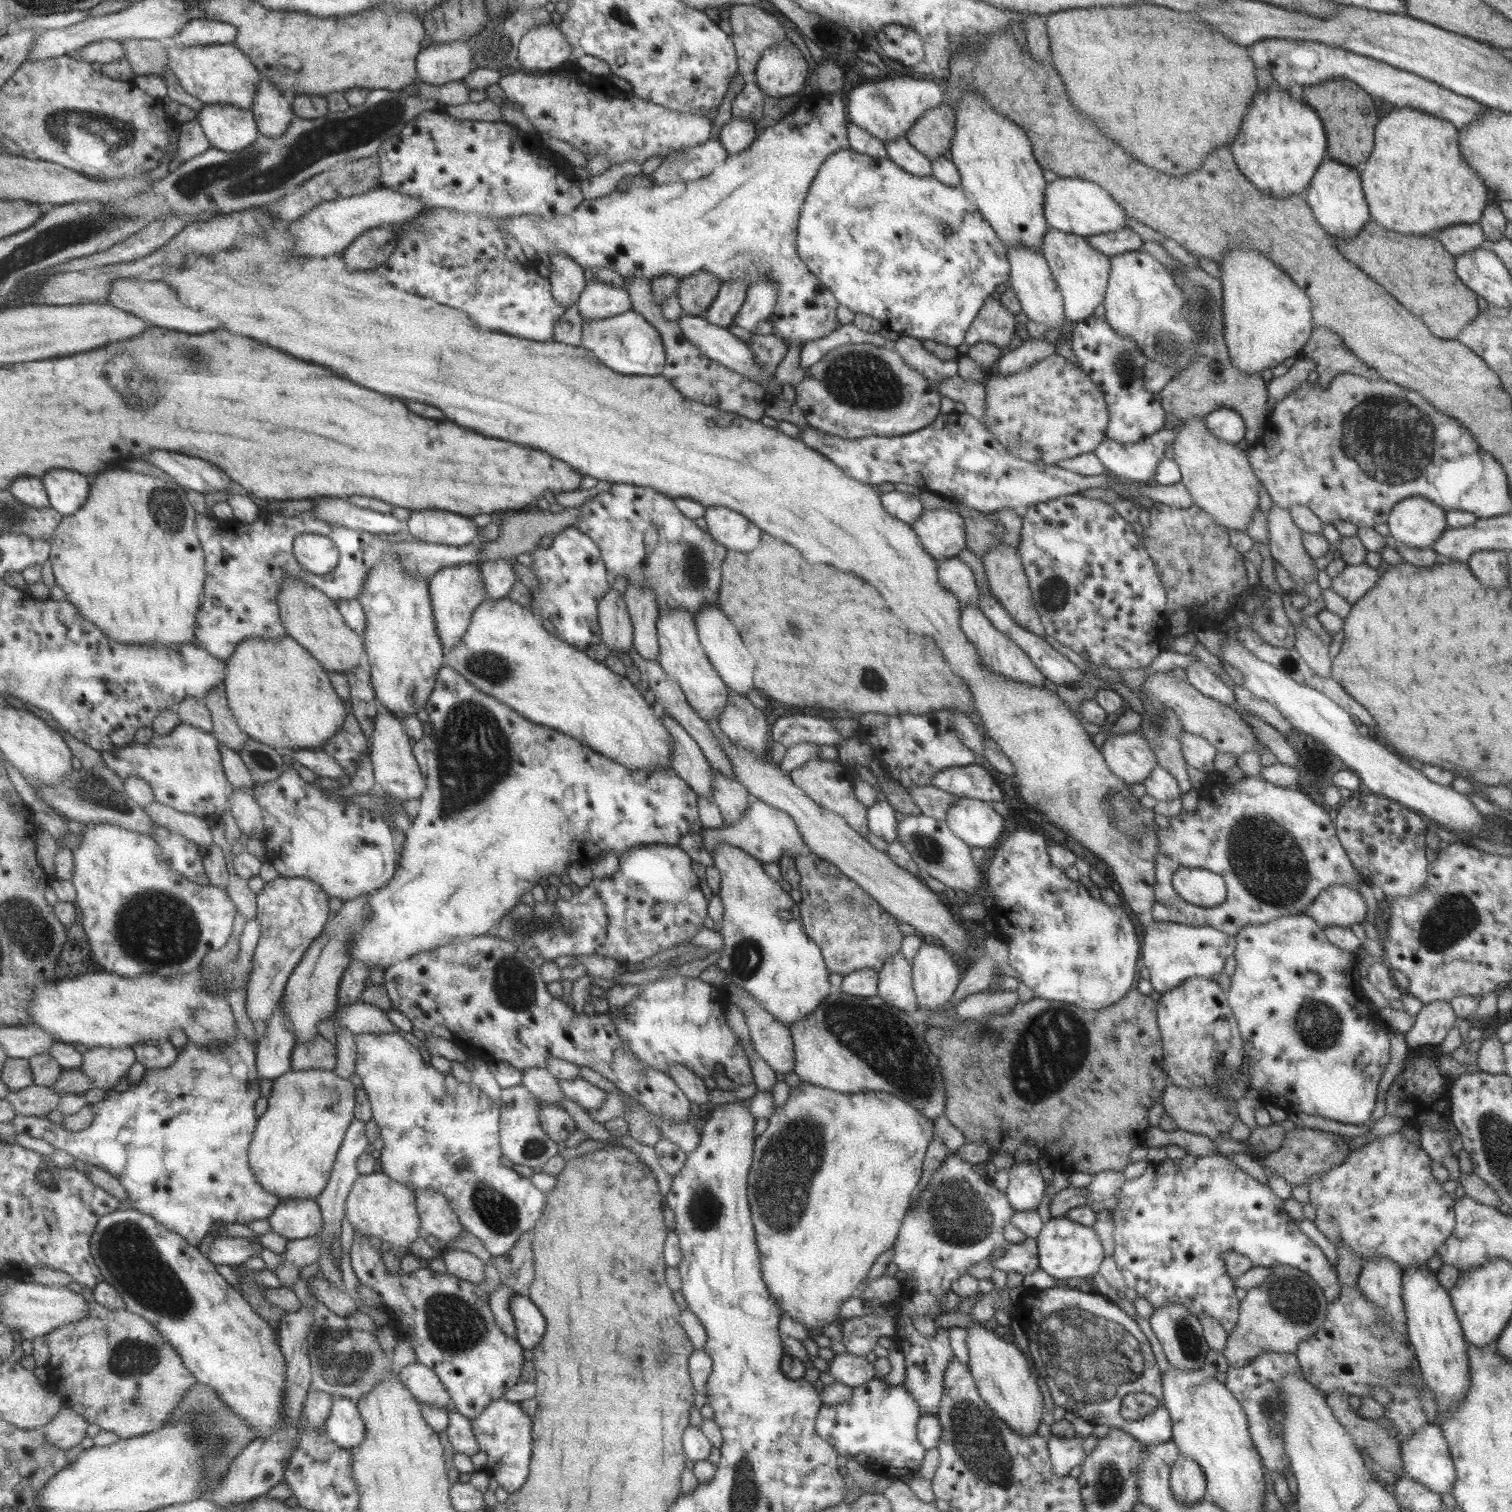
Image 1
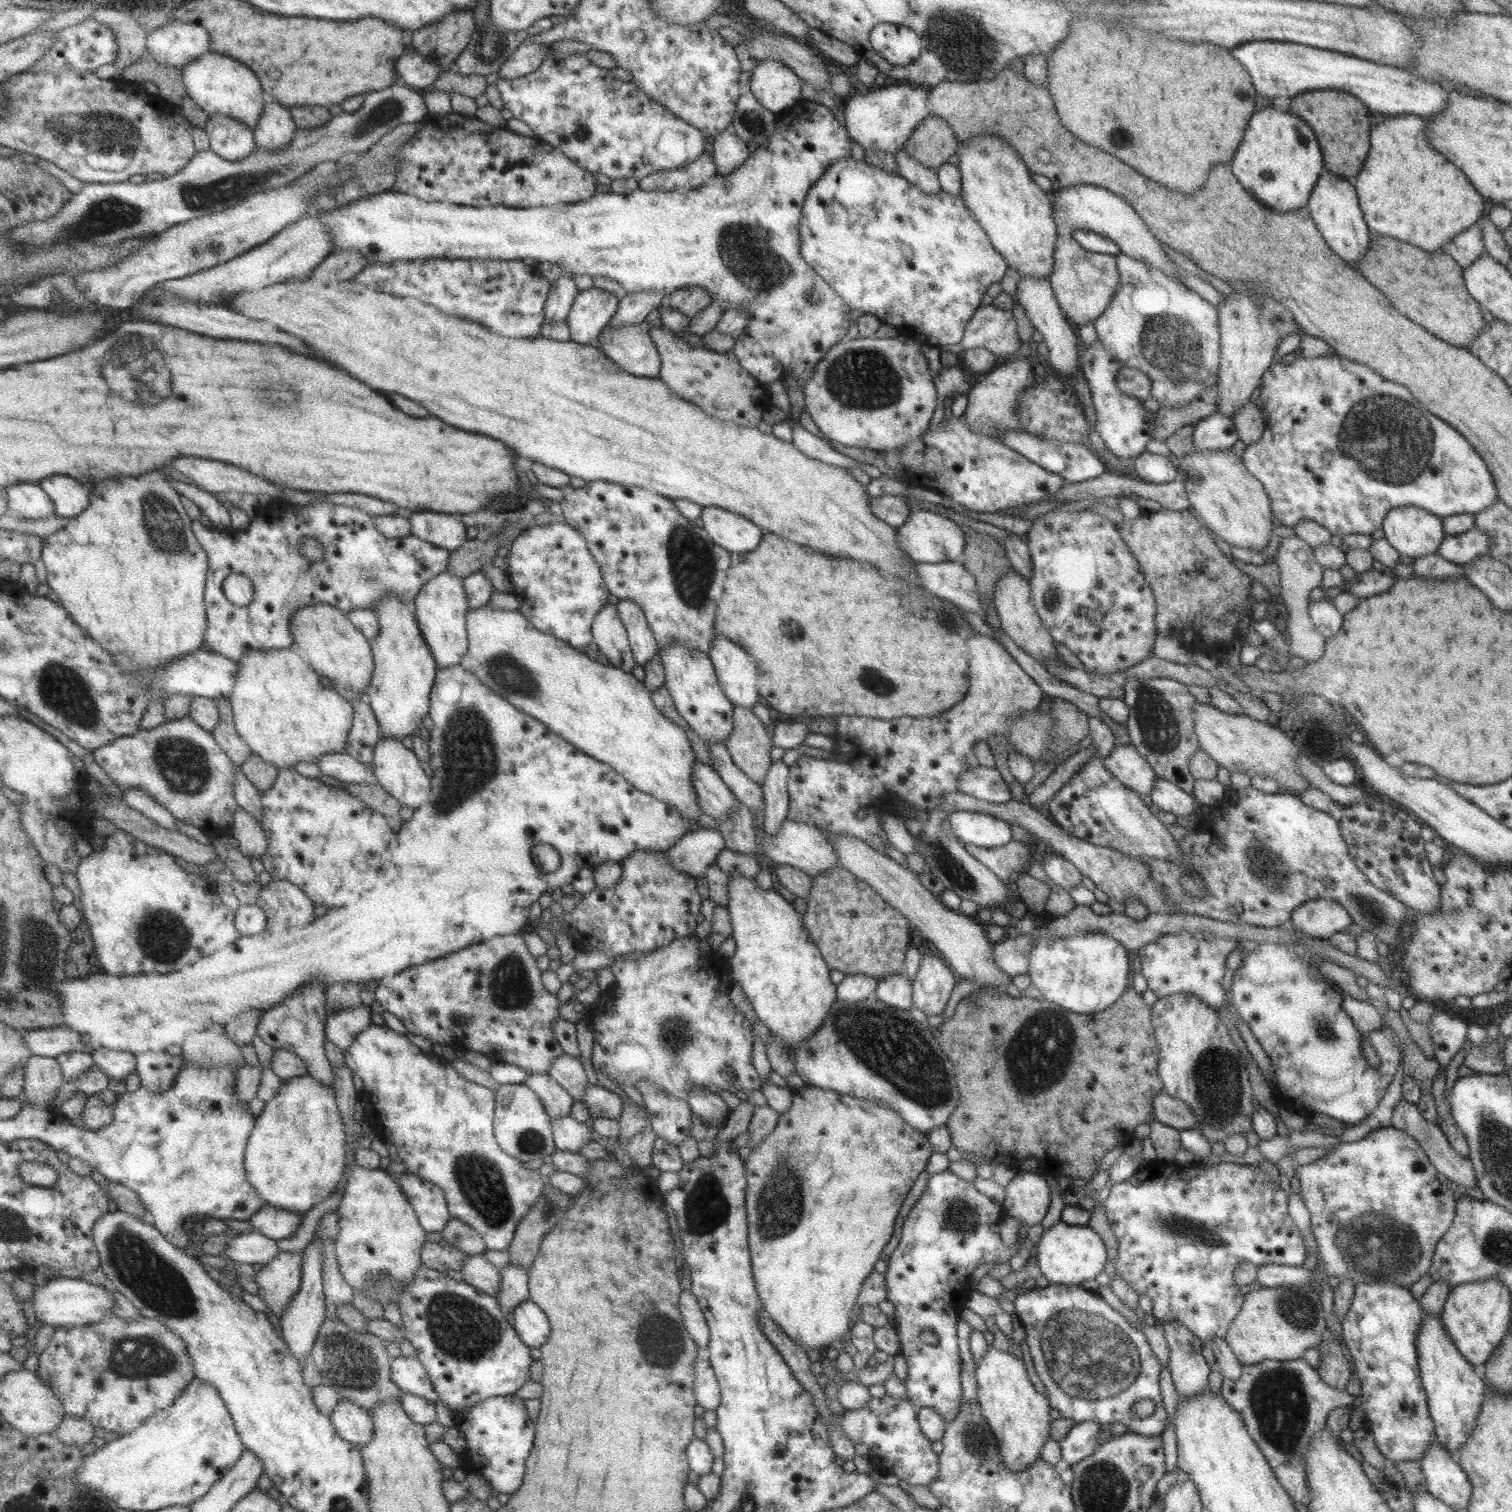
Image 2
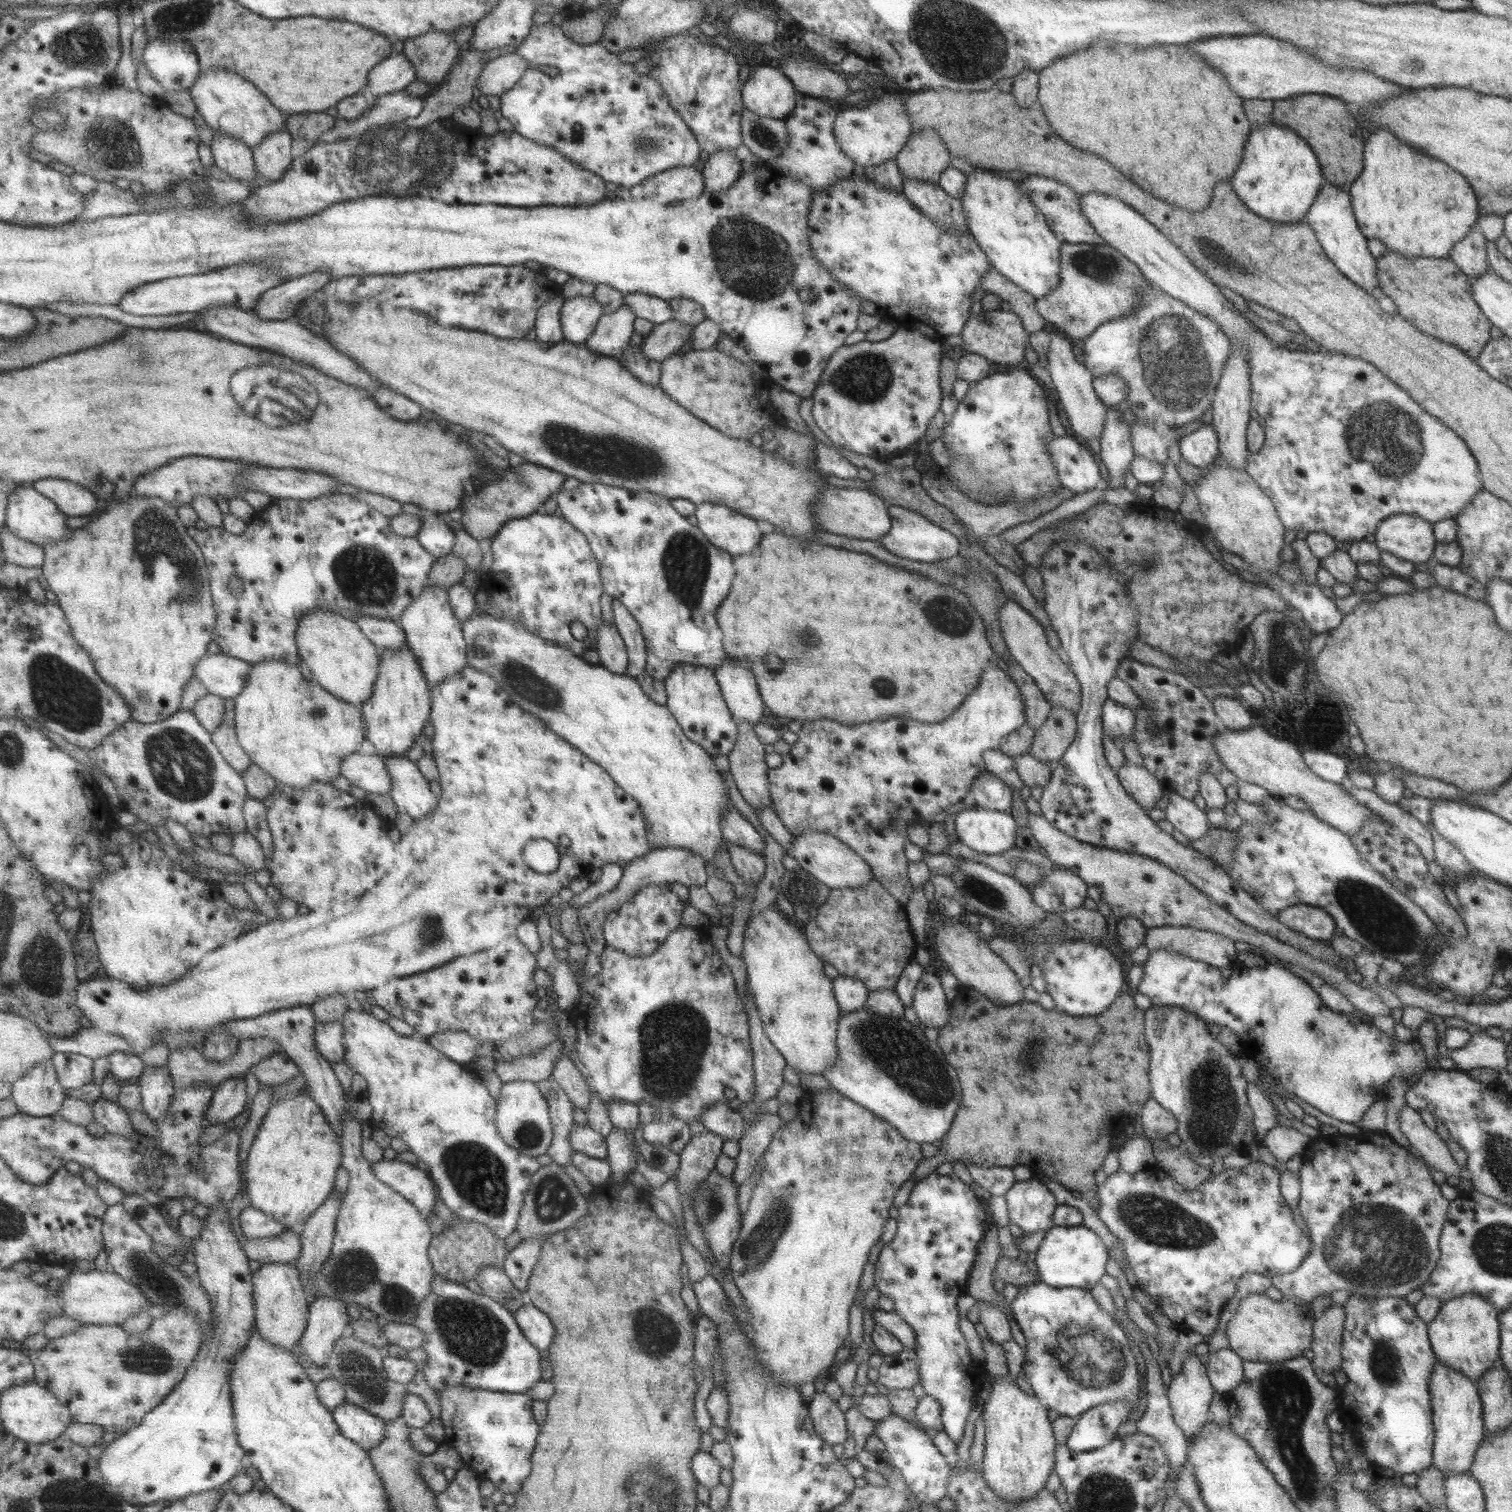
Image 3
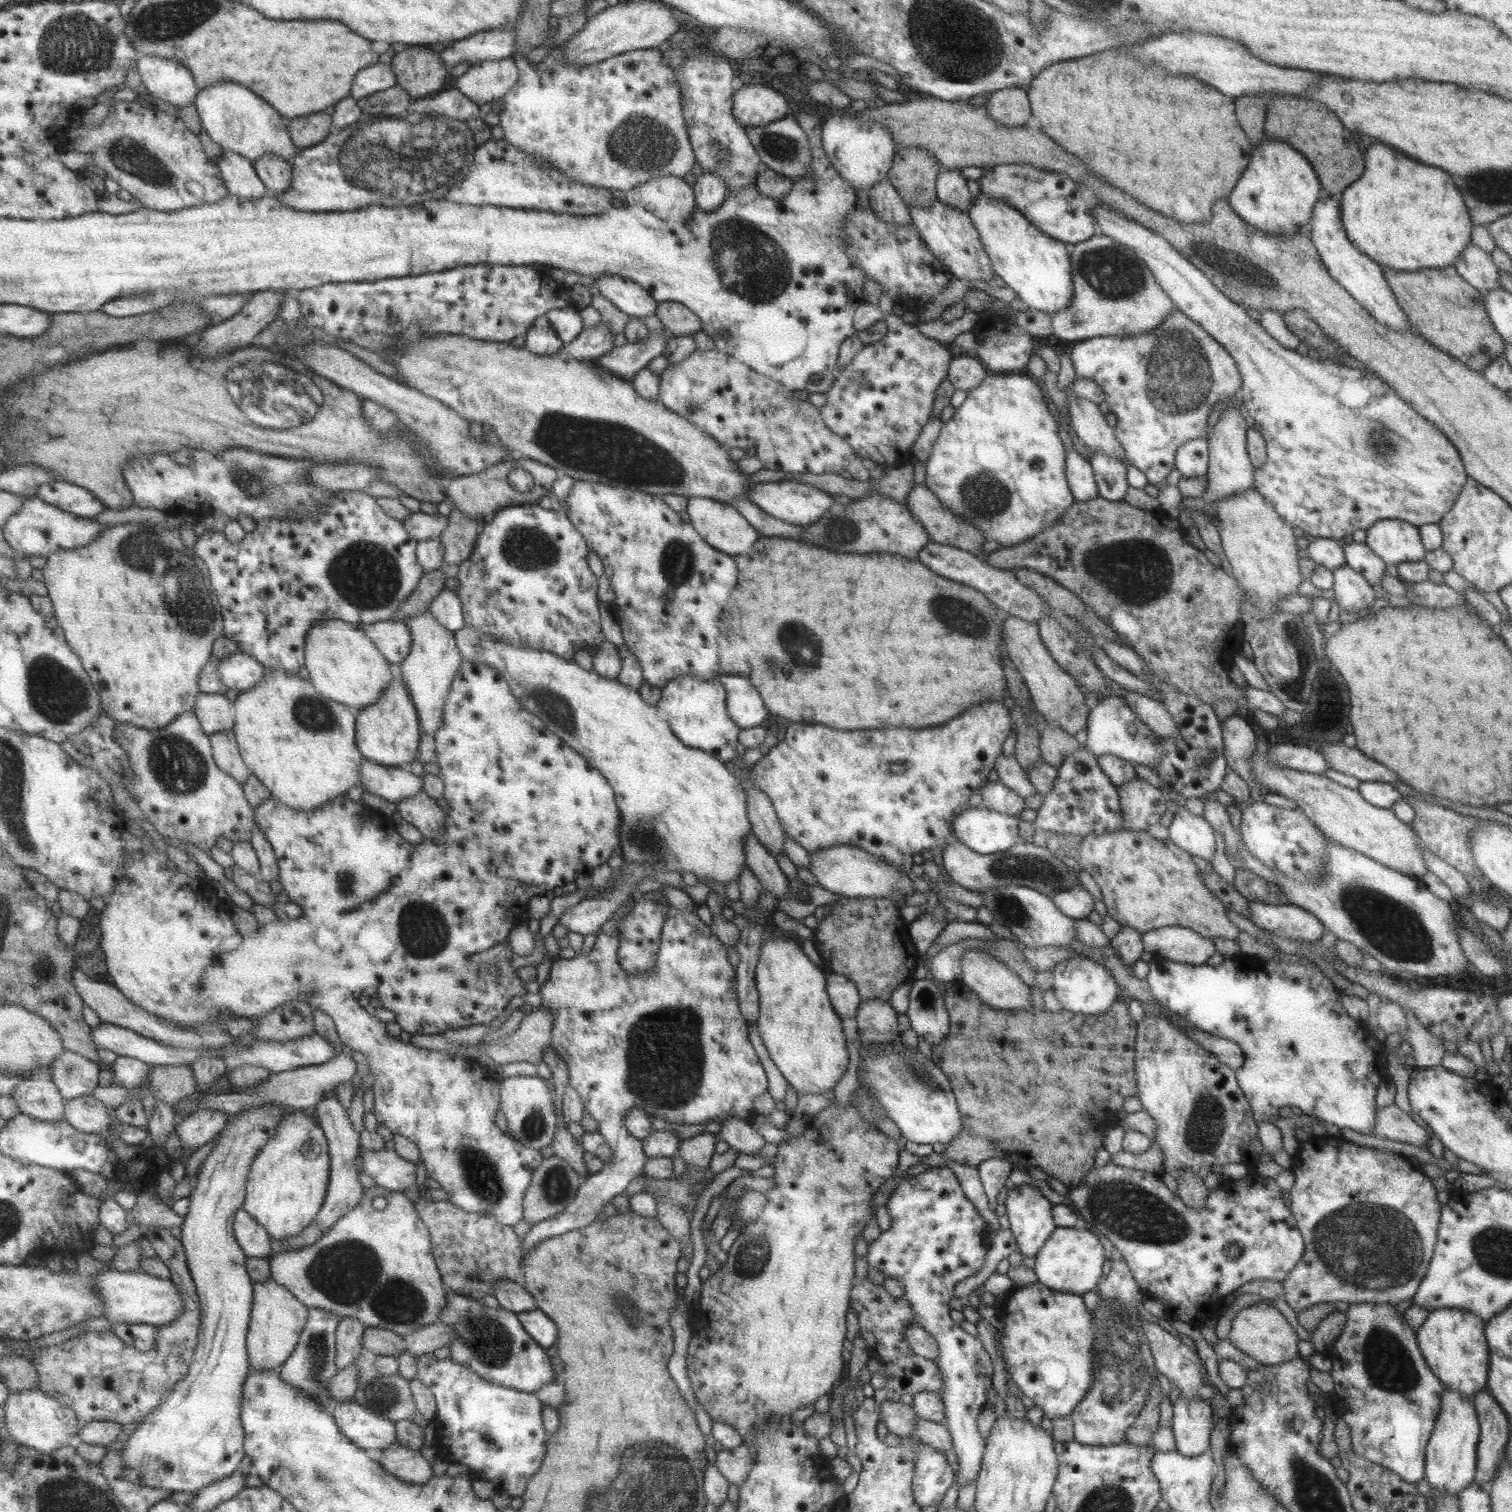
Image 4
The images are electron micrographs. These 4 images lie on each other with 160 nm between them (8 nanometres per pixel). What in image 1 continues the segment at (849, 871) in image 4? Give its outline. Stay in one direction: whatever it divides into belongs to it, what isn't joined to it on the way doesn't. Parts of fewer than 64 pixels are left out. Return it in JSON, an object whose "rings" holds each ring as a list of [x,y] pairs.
{"rings":[[[752,798],[747,811],[741,815],[741,819],[737,823],[729,827],[721,827],[715,831],[700,832],[703,848],[711,853],[716,850],[718,844],[728,844],[742,850],[745,854],[749,854],[761,863],[779,862],[779,859],[788,854],[791,858],[795,858],[800,854],[805,854],[807,846],[799,830],[795,828],[795,824],[785,812],[773,808],[769,804],[765,804],[762,800]]]}

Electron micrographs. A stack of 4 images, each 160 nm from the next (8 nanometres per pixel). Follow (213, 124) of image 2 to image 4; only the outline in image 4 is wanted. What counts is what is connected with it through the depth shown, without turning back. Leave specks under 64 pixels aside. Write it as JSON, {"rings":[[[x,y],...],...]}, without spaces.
{"rings":[[[225,150],[218,166],[231,195],[238,195],[241,199],[261,199],[268,194],[269,190],[261,180],[252,159],[232,150]]]}

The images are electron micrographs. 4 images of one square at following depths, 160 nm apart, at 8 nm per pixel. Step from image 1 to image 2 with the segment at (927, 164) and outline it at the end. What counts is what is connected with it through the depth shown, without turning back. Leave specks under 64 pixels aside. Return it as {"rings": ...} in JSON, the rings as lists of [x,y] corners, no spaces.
{"rings":[[[903,148],[898,149],[895,154],[895,160],[898,164],[898,175],[909,184],[916,186],[921,192],[937,194],[942,191],[936,171],[911,158]]]}

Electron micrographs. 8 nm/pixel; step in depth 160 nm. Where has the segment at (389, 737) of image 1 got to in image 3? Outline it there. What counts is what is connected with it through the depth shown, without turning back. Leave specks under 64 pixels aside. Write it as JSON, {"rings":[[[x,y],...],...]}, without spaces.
{"rings":[[[407,755],[387,757],[385,762],[394,780],[391,794],[399,813],[419,820],[437,811],[440,799],[433,794],[430,780],[425,778],[418,764],[411,762]]]}

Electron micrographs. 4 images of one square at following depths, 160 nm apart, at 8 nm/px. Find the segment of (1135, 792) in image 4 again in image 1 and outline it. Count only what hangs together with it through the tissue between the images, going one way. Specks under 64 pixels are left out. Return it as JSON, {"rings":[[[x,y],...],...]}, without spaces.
{"rings":[[[1137,730],[1107,738],[1100,752],[1107,768],[1127,785],[1142,783],[1156,765],[1155,752]]]}

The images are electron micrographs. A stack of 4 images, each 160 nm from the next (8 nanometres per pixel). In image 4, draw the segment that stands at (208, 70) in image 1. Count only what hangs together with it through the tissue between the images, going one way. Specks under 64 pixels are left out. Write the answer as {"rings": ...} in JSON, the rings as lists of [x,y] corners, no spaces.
{"rings":[[[220,82],[200,90],[195,103],[203,128],[224,150],[232,150],[253,161],[266,154],[276,154],[293,162],[299,153],[299,148],[289,132],[292,119],[279,114],[269,102],[261,100],[261,96],[245,86],[239,86],[235,82]]]}

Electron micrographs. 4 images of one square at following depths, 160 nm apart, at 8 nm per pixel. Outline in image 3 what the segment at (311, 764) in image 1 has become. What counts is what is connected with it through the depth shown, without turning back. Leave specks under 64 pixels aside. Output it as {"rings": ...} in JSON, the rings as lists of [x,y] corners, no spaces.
{"rings":[[[351,754],[342,764],[342,775],[367,793],[389,794],[394,780],[389,772],[385,757]]]}

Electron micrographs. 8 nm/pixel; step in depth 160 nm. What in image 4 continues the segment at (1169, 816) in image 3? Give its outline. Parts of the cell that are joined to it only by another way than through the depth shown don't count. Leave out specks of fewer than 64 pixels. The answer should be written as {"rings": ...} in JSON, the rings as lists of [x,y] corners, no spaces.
{"rings":[[[1179,803],[1177,813],[1173,815],[1171,824],[1167,826],[1168,839],[1189,856],[1197,856],[1208,863],[1215,852],[1215,833],[1202,818],[1189,813]]]}

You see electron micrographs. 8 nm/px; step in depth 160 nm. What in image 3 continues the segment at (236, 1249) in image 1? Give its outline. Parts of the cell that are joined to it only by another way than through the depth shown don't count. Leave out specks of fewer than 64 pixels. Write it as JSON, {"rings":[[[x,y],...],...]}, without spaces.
{"rings":[[[289,1229],[281,1236],[269,1239],[243,1240],[250,1260],[262,1260],[265,1263],[295,1263],[301,1256],[303,1240],[300,1231]]]}

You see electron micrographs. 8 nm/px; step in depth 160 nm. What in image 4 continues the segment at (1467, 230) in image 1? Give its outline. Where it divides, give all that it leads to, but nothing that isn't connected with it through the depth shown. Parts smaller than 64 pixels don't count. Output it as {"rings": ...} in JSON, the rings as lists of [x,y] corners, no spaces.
{"rings":[[[1471,244],[1461,251],[1453,269],[1467,285],[1481,294],[1500,287],[1499,271],[1493,265],[1490,253]]]}

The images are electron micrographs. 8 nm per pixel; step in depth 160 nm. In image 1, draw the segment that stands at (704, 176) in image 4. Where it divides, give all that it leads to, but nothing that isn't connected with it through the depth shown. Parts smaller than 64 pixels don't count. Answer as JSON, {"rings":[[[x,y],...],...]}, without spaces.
{"rings":[[[732,118],[721,127],[719,142],[729,154],[735,154],[745,149],[756,138],[757,129],[744,118]]]}

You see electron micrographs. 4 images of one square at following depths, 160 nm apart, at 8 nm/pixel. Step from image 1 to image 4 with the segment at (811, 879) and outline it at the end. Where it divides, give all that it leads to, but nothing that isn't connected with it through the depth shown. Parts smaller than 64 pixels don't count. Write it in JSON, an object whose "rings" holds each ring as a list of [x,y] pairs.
{"rings":[[[842,896],[831,906],[833,908],[829,914],[817,921],[811,939],[817,955],[824,962],[826,972],[841,974],[853,982],[862,1002],[875,999],[888,1002],[893,990],[911,977],[919,960],[919,952],[908,935],[908,923],[899,917],[899,908],[889,898]]]}

